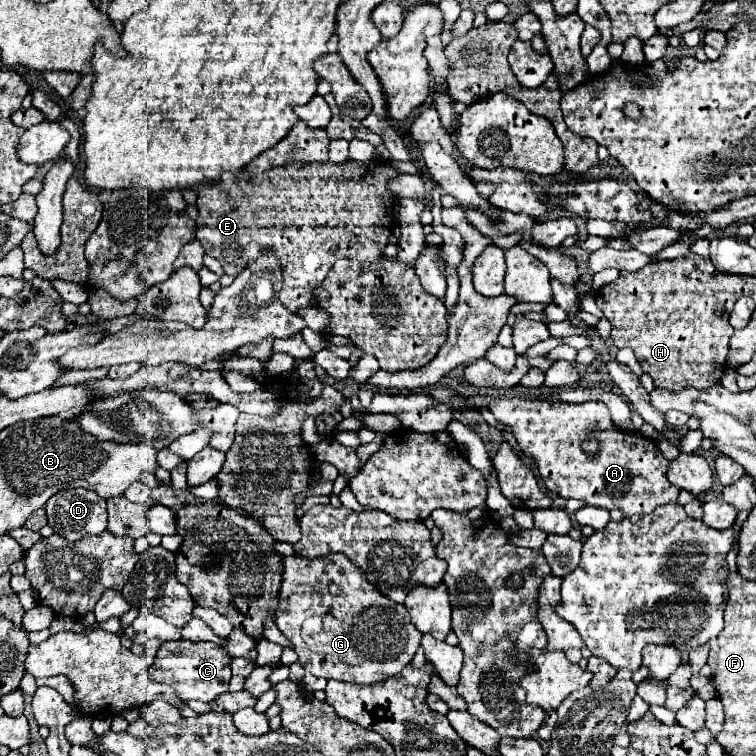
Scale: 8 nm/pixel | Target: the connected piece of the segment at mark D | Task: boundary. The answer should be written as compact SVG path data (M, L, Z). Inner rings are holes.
M68 489L50 497L46 503L48 525L68 539L76 541L90 533L106 531L106 501L90 489Z

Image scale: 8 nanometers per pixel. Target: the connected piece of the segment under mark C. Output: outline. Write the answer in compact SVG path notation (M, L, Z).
M166 641L160 645L156 661L152 663L152 667L148 669L150 679L158 681L158 683L168 683L168 685L182 685L182 699L184 701L214 701L218 695L228 691L228 681L232 677L230 673L230 655L218 647L216 643L208 643L208 641Z

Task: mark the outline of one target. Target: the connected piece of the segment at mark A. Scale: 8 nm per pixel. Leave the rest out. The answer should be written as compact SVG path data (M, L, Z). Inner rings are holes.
M504 397L490 403L490 411L498 423L506 425L518 443L518 449L538 465L538 473L548 491L564 497L578 499L586 505L594 505L606 511L622 511L624 515L652 513L656 507L666 503L676 503L680 491L670 485L666 471L670 461L658 451L656 441L646 439L636 431L622 431L614 425L608 407L602 401L586 403L566 403L566 401L548 401L548 399L522 399L522 397ZM590 439L596 439L600 449L590 457L582 445Z

